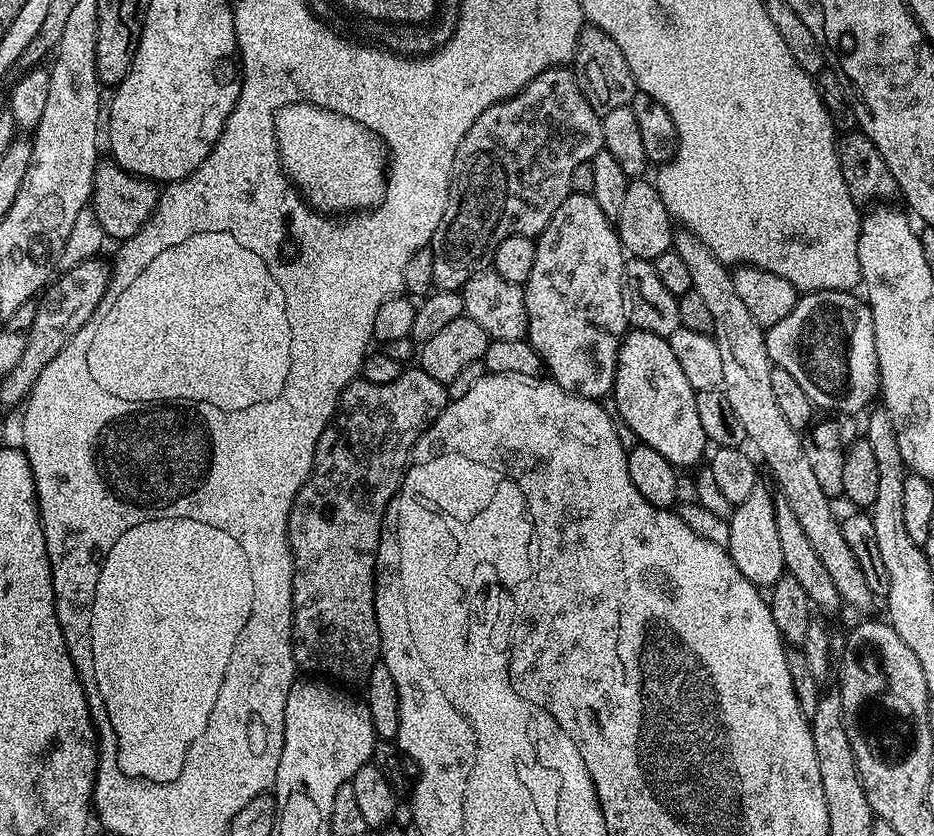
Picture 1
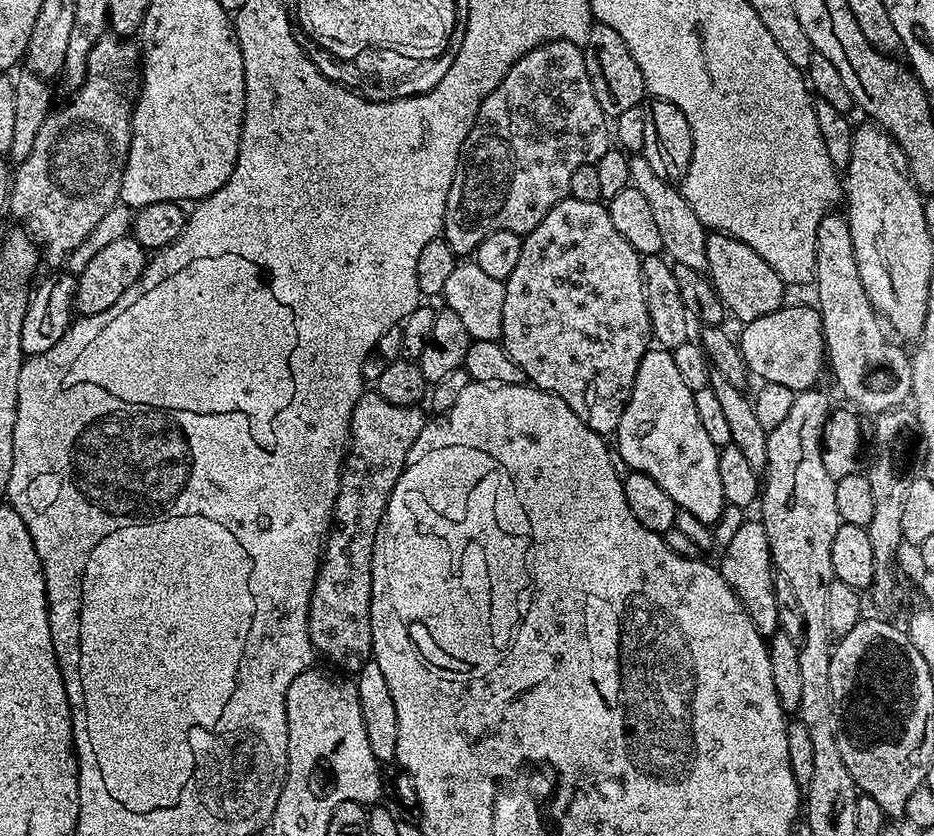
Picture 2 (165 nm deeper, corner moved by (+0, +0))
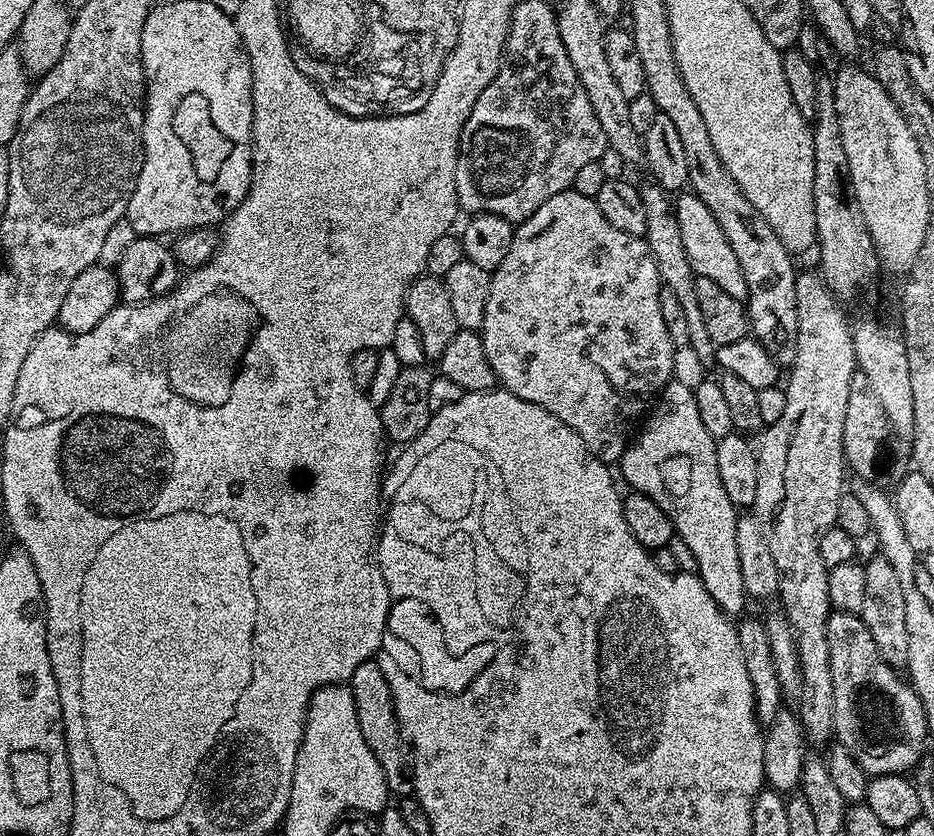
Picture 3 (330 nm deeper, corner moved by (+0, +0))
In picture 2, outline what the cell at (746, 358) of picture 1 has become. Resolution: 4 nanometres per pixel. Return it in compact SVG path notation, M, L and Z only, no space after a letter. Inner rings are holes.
M643 154L629 155L628 165L630 166L631 187L642 190L646 203L649 204L654 214L658 231L662 234L664 252L670 257L671 263L690 266L690 270L707 273L706 238L709 229L705 228L702 222L698 222L698 214L694 214L690 202L686 202L683 191L675 183L658 178L658 174L654 174L650 162L646 162Z

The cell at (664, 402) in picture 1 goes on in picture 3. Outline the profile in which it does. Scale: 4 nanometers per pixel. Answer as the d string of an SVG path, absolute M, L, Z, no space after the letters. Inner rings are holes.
M669 380L618 463L631 491L654 498L666 518L670 518L673 533L690 546L698 562L696 575L706 590L710 590L714 602L729 618L739 617L746 593L734 539L738 509L726 495L722 478L718 478L716 441L698 415L698 402L694 402L694 390L690 386Z

